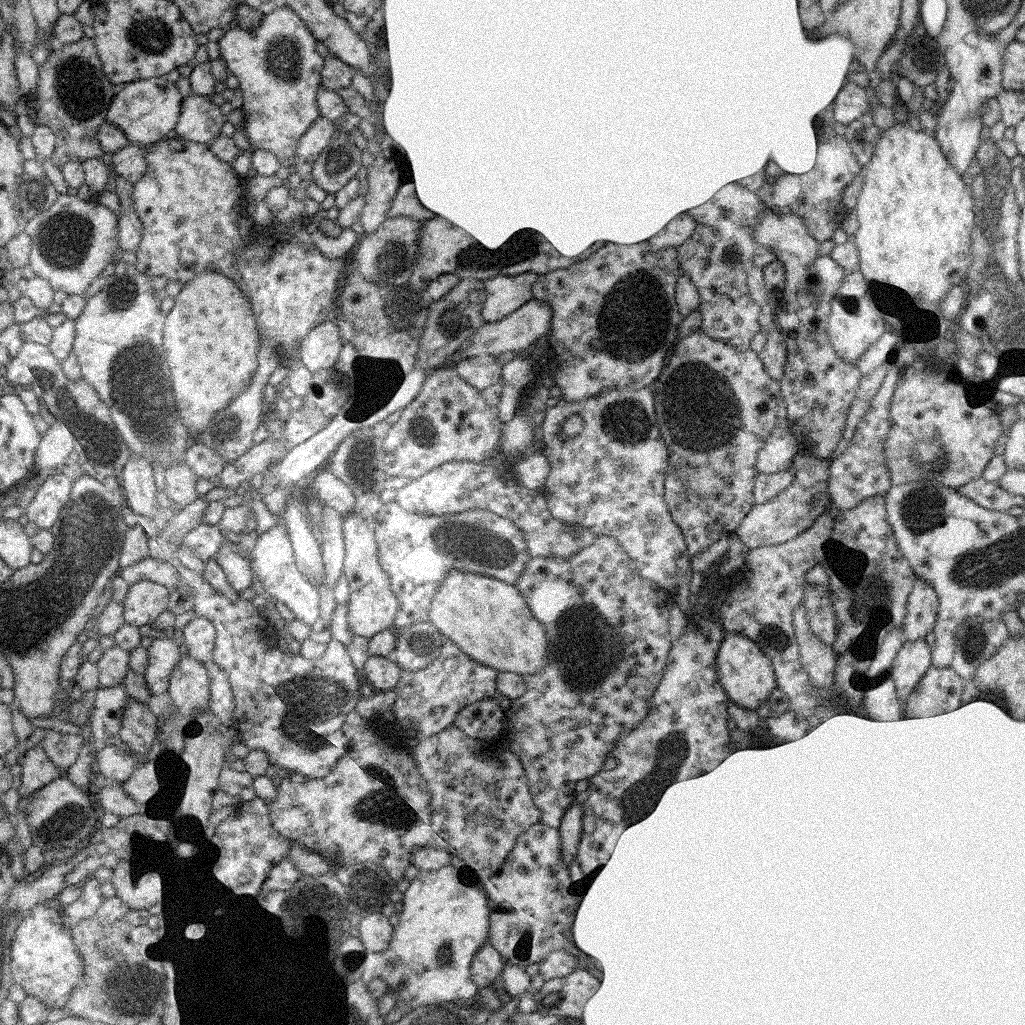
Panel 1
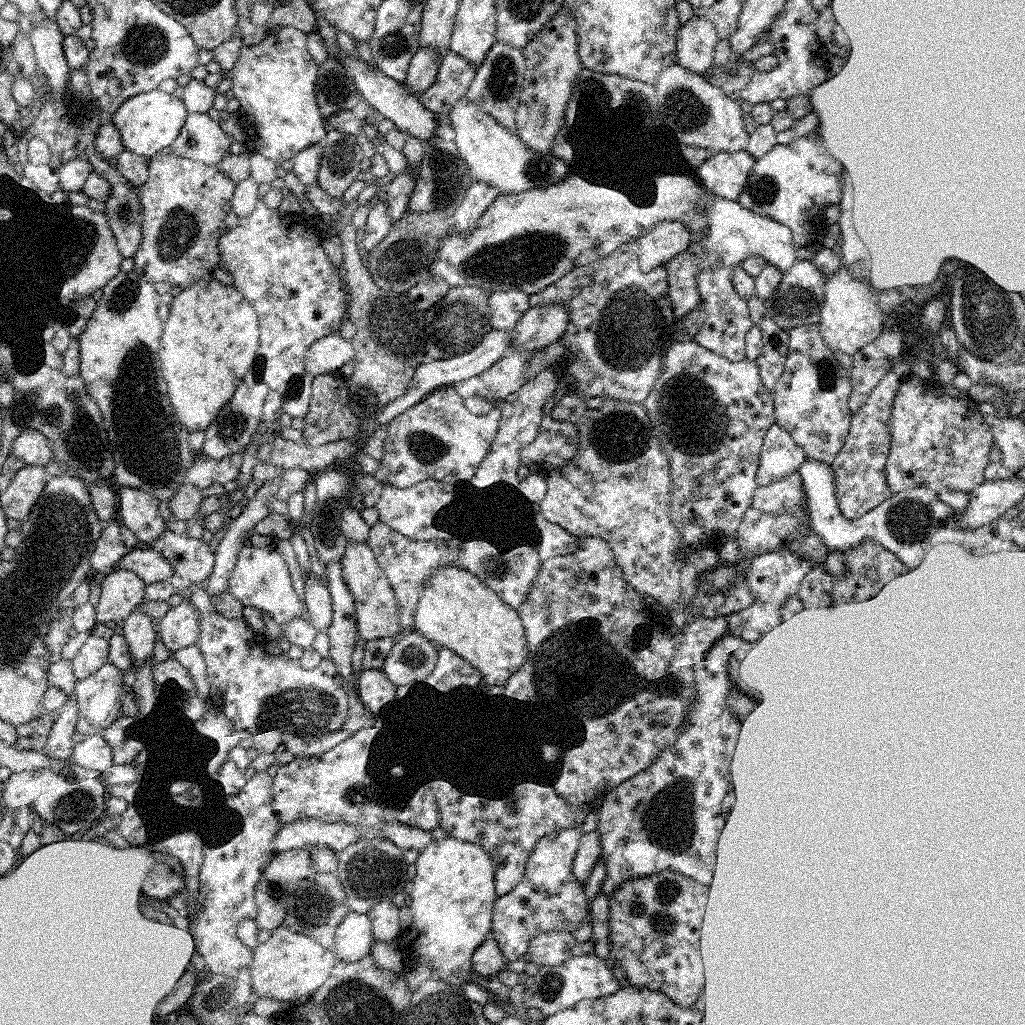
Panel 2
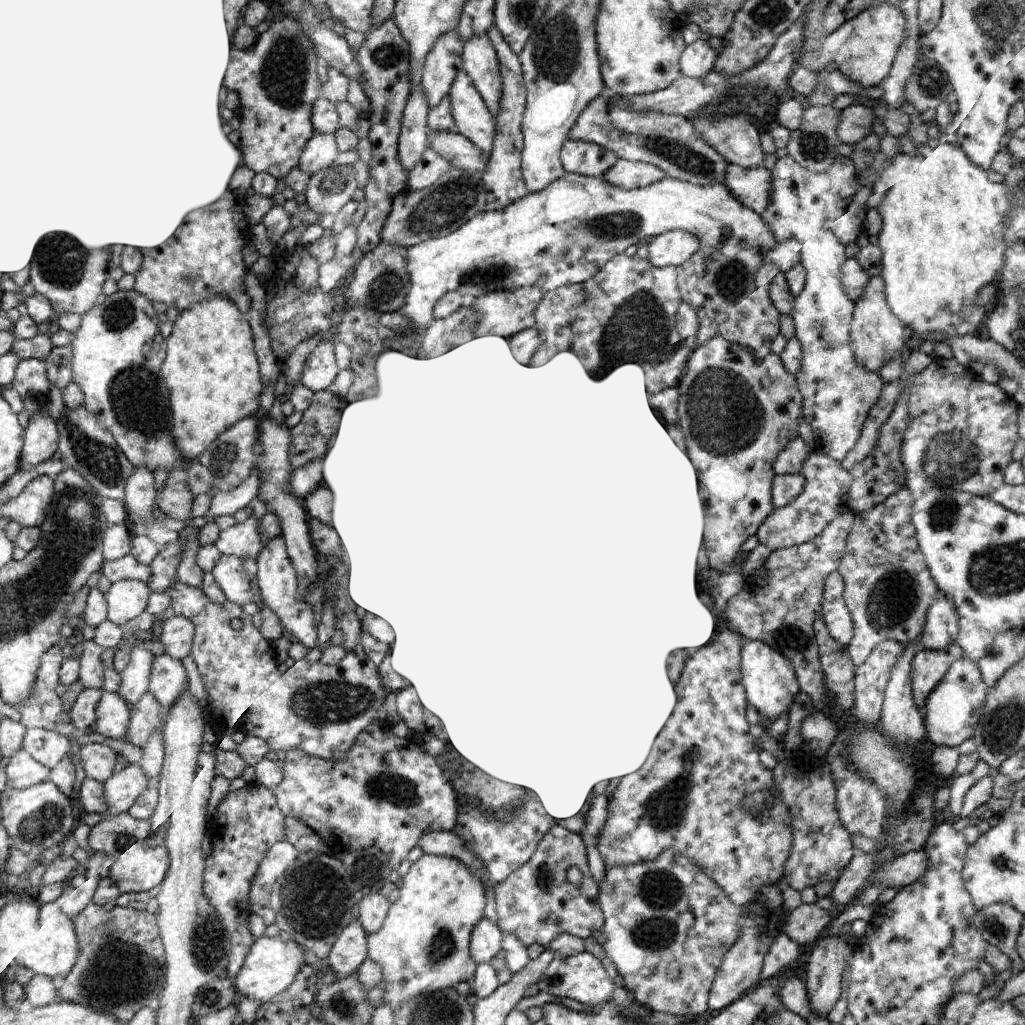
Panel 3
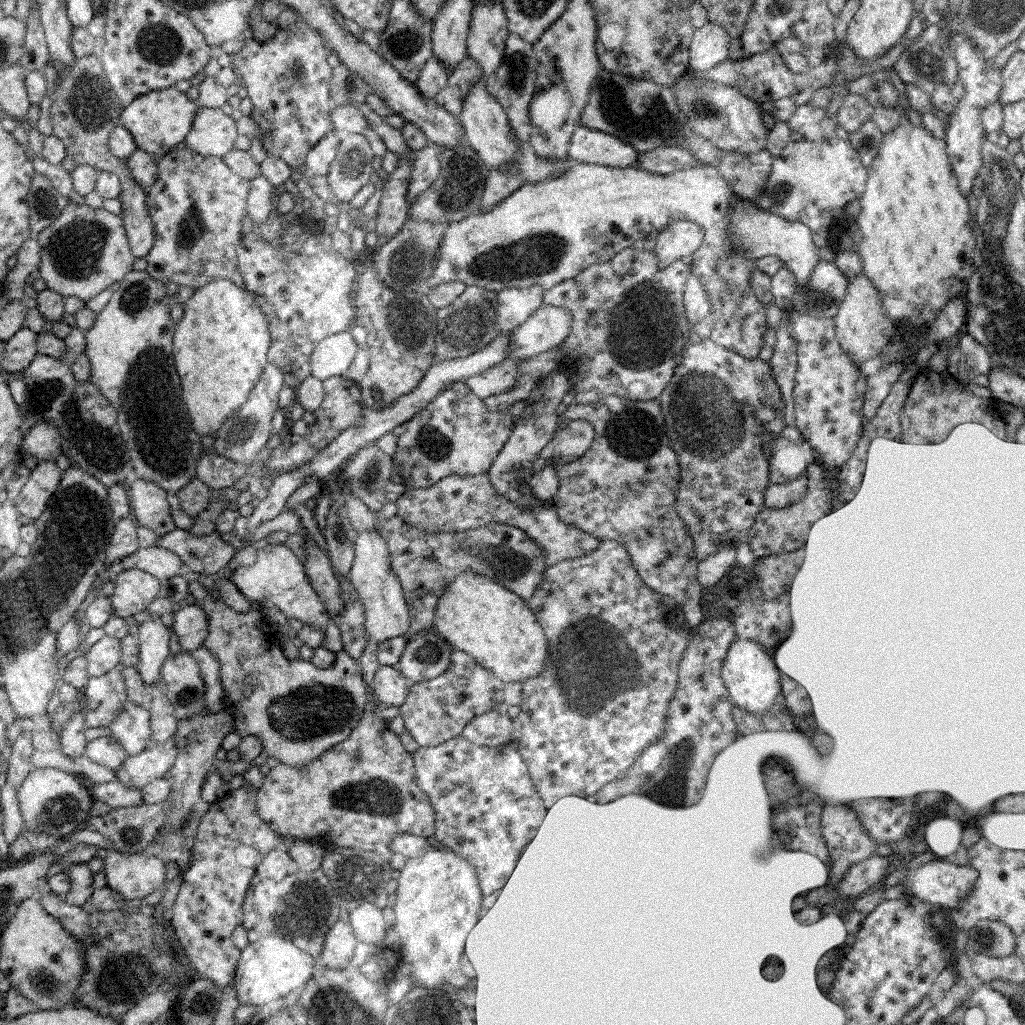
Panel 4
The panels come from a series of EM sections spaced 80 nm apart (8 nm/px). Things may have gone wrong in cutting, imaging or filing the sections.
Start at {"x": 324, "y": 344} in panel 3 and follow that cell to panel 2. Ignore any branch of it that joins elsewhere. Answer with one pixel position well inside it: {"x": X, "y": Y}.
{"x": 326, "y": 356}

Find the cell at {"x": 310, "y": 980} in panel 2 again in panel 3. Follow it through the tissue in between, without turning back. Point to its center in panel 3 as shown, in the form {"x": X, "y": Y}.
{"x": 272, "y": 964}

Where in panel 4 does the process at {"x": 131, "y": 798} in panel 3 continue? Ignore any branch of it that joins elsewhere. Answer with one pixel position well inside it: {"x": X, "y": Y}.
{"x": 139, "y": 770}

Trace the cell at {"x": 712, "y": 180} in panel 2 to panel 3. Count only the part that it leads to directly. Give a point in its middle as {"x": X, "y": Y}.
{"x": 752, "y": 187}

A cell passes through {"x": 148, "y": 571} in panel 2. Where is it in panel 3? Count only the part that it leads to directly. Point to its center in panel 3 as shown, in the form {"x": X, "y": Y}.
{"x": 128, "y": 568}

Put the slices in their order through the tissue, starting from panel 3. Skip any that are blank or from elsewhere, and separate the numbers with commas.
3, 1, 4, 2

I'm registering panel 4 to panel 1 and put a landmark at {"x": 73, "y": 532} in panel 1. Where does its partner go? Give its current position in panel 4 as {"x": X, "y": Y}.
{"x": 63, "y": 522}

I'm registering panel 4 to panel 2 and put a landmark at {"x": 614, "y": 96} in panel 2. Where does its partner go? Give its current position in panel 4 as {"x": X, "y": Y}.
{"x": 627, "y": 93}

